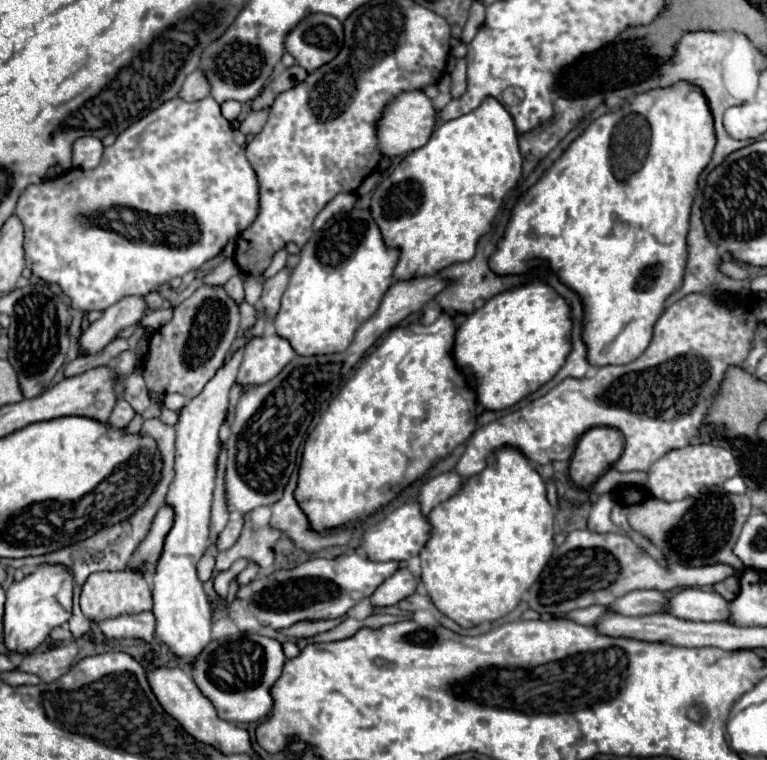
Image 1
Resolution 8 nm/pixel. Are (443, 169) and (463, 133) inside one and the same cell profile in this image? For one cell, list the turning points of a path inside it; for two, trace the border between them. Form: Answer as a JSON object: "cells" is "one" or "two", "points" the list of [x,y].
{"cells":"one","points":[[442,158]]}

